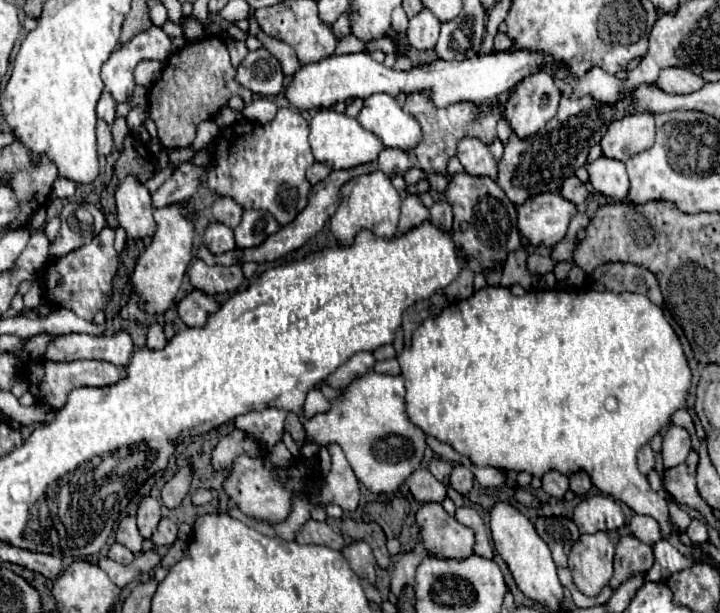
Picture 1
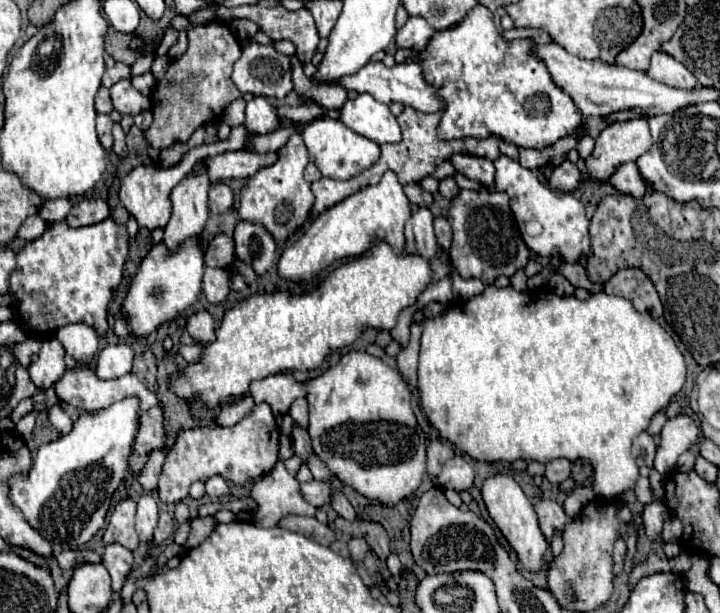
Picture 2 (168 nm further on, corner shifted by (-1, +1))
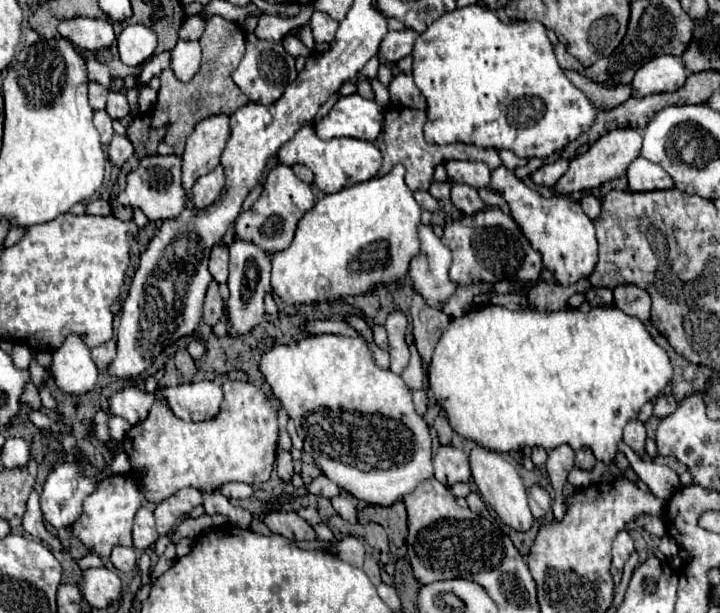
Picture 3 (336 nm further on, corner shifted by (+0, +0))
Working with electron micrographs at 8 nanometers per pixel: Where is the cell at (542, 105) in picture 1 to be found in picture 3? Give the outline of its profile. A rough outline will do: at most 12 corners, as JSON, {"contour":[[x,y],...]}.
{"contour":[[540,21],[418,35],[428,143],[544,159],[598,113]]}

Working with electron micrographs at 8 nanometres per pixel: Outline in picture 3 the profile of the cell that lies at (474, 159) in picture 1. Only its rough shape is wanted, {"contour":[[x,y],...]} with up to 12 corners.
{"contour":[[446,161],[452,183],[474,189],[490,185],[480,161]]}

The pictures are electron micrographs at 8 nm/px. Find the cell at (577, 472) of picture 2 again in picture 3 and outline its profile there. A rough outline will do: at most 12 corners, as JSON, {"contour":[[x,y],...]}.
{"contour":[[592,449],[576,451],[576,467],[592,469],[596,465],[596,457]]}

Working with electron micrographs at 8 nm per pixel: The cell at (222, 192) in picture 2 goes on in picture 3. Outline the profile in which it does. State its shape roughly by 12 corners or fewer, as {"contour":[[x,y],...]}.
{"contour":[[218,165],[192,185],[198,209],[212,205],[224,187]]}

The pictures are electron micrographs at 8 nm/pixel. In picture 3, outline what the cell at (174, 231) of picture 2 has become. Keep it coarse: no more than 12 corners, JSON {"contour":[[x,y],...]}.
{"contour":[[224,113],[202,119],[188,137],[182,183],[194,181],[220,165],[230,137]]}

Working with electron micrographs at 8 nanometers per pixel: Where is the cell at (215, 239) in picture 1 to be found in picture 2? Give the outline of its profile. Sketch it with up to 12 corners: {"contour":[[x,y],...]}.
{"contour":[[217,234],[205,252],[205,264],[225,268],[235,256],[233,238]]}

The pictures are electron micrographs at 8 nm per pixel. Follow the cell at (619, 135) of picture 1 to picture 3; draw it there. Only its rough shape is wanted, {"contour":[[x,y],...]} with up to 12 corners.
{"contour":[[610,131],[554,183],[570,195],[624,175],[642,131]]}

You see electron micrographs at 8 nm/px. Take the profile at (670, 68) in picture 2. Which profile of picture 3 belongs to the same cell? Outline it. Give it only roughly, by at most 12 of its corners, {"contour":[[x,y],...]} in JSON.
{"contour":[[674,55],[636,71],[632,97],[678,91],[688,73]]}

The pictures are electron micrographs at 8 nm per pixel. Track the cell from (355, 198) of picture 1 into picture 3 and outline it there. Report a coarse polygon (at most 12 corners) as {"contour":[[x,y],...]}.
{"contour":[[402,165],[318,199],[272,255],[298,307],[396,285],[420,253]]}

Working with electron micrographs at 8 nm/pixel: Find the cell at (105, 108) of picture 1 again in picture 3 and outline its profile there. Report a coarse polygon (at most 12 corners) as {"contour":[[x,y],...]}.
{"contour":[[90,81],[88,99],[92,109],[106,107],[106,87]]}

